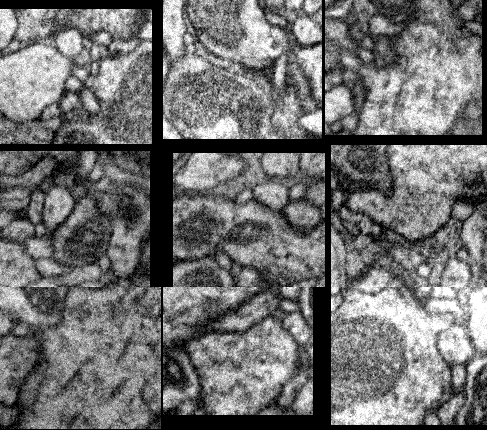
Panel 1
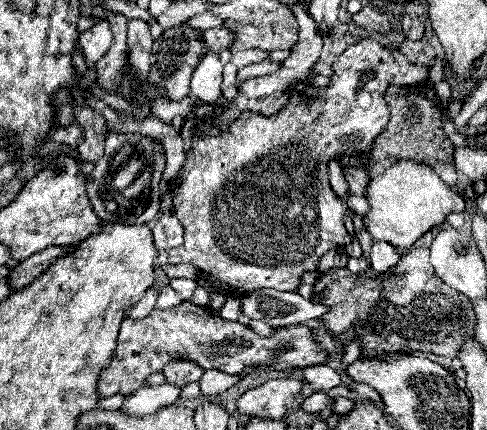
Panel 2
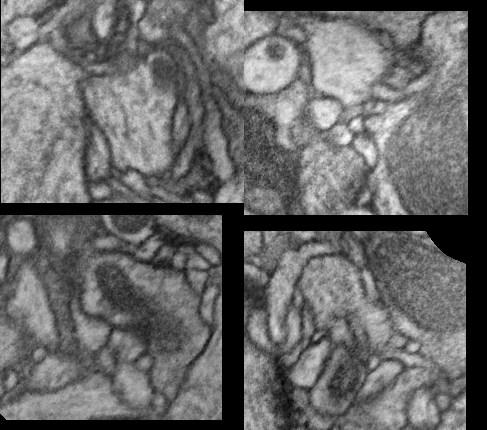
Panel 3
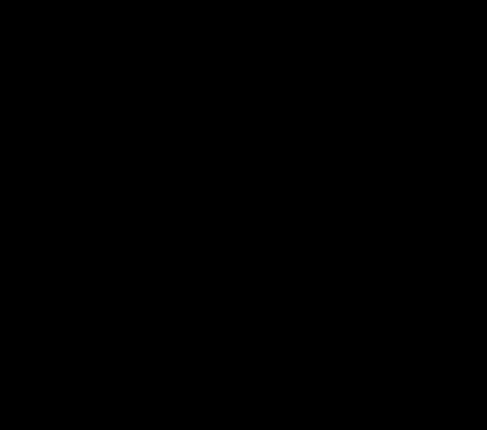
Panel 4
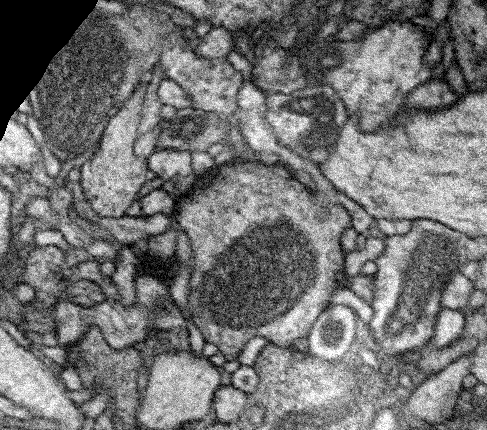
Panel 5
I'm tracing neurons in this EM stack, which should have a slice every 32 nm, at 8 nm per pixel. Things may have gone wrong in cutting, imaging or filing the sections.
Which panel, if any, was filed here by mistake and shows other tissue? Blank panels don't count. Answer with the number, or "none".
none

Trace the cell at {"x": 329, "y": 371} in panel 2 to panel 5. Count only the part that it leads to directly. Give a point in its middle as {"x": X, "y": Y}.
{"x": 386, "y": 425}

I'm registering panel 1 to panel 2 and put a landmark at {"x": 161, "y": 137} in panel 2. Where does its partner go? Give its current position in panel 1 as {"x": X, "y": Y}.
{"x": 117, "y": 165}

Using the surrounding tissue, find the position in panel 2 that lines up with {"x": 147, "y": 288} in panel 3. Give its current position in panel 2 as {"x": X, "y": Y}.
{"x": 202, "y": 333}

